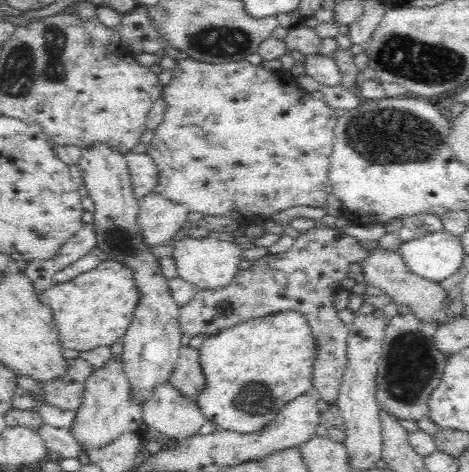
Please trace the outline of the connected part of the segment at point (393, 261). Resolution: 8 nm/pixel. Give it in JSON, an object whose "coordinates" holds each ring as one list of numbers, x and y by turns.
{"coordinates":[[377,247,369,252,369,255,360,262,360,265,369,285,372,284,380,288,381,292,391,296,397,305,402,303,409,305,410,311,417,316,419,322,433,320,435,324,441,325,453,319,443,311,443,307,451,301,448,301,440,283,423,279,413,273,398,252,387,252]]}

